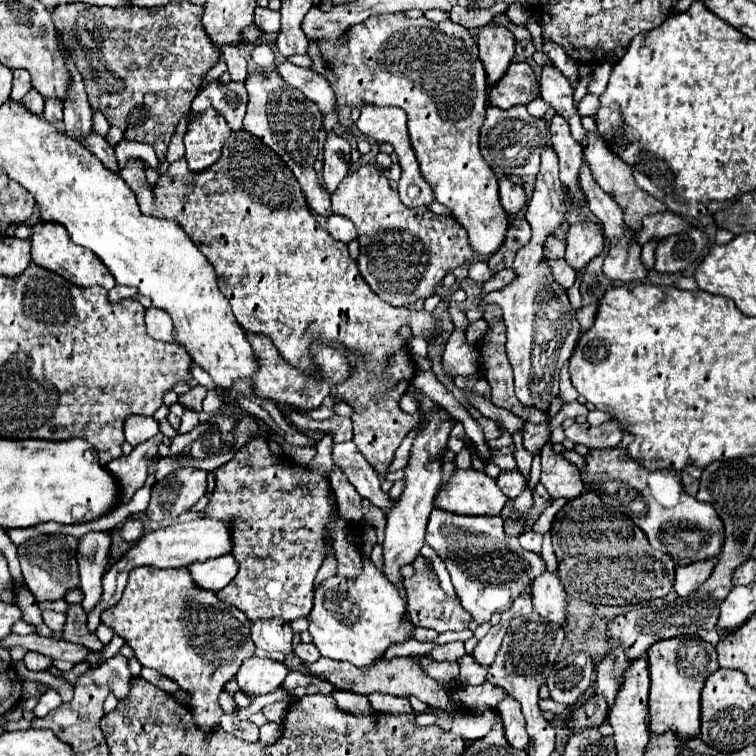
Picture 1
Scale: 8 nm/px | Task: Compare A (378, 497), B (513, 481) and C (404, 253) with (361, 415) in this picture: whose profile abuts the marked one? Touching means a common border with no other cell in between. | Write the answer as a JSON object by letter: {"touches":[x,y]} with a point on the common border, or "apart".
{"A":{"touches":[366,459]},"B":"apart","C":{"touches":[373,289]}}

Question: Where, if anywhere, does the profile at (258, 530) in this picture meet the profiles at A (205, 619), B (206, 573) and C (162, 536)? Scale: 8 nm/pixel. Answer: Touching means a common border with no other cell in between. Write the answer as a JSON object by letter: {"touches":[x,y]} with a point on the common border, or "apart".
{"A":{"touches":[234,606]},"B":{"touches":[234,576]},"C":{"touches":[223,519]}}

